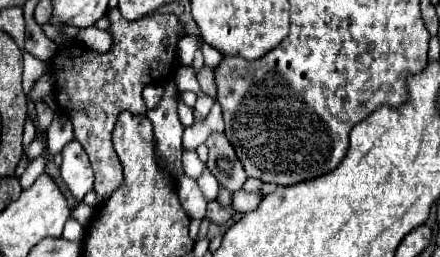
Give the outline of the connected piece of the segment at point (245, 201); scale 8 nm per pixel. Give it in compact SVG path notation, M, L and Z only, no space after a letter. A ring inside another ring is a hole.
M237 191L233 195L233 207L241 213L253 211L257 207L257 203L261 203L261 199L263 199L263 195L259 191L251 191L251 193L249 191Z

